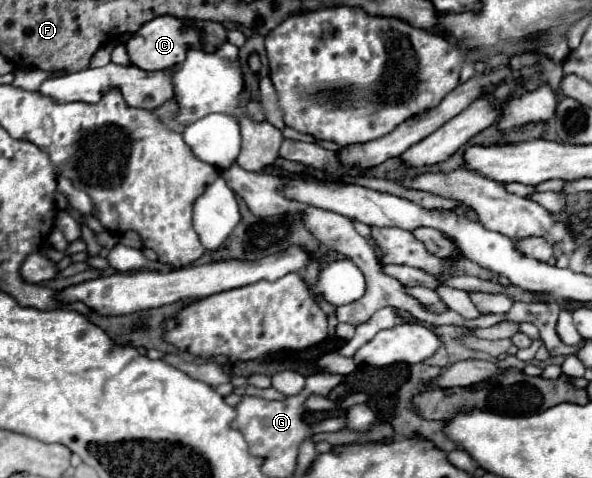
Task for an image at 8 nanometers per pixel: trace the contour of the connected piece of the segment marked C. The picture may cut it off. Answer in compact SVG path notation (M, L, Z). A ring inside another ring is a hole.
M157 17L149 23L145 23L133 37L127 41L127 53L133 65L145 71L159 71L169 69L179 63L183 63L183 57L187 55L187 45L199 45L199 37L203 37L201 27L191 19L179 19L179 17ZM183 25L191 25L191 29L183 29Z

